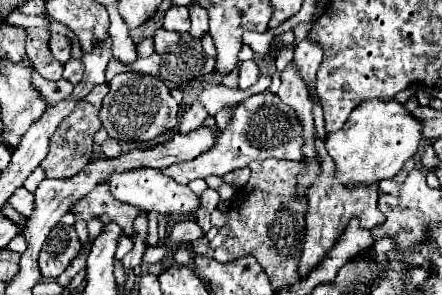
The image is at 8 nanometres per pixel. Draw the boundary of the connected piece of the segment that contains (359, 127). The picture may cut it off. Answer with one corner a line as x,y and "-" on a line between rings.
372,100
356,106
342,130
326,134
324,142
326,152
336,164
336,180
348,188
354,188
376,184
400,172
404,162
418,152
420,138
420,120
412,118
412,114
406,112
406,106
396,100
388,100
386,104

